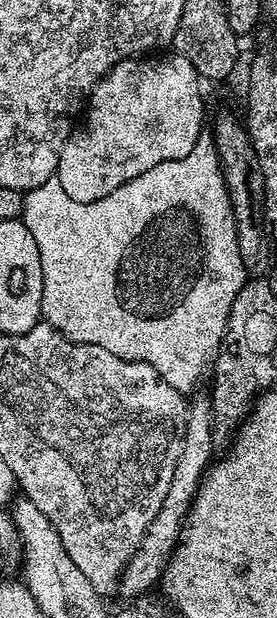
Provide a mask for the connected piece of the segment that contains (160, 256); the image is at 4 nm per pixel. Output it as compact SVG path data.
M202 133L201 139L179 160L167 160L163 164L155 164L155 168L147 168L143 176L135 176L135 180L127 180L115 192L106 198L94 202L71 200L67 192L63 192L63 184L59 184L56 176L49 178L39 188L25 194L25 206L21 210L20 221L25 223L27 232L35 236L35 244L39 248L39 260L43 264L43 300L41 301L41 317L59 332L66 334L72 342L95 344L99 348L107 348L107 352L115 352L128 362L146 362L171 384L171 388L188 392L201 382L201 377L210 373L213 359L227 328L227 320L231 316L231 306L235 304L235 296L246 284L247 271L243 264L243 256L239 252L239 236L235 232L235 212L231 208L231 200L227 192L227 184L223 180L221 161L217 155L217 145L213 143L212 133Z

